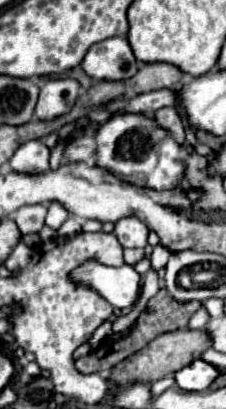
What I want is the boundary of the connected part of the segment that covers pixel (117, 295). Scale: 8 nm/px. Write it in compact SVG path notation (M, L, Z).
M86 260L70 272L70 282L92 288L114 308L128 308L138 300L140 274L124 264L120 268L104 266L94 260Z

